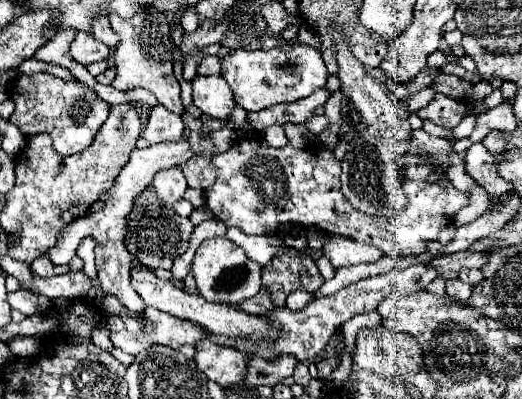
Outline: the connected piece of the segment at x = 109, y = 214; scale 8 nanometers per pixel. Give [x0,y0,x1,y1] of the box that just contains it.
[47,140,193,314]

